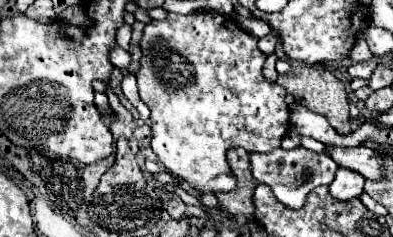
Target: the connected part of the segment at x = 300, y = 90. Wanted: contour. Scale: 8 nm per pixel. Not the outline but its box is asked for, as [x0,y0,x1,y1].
[277,63,351,135]

